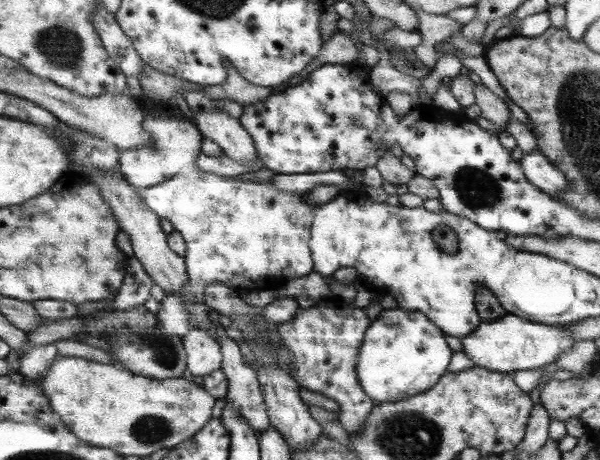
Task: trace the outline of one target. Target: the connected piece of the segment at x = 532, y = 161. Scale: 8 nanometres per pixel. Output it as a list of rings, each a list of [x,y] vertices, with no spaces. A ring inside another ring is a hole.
[[[537,150],[529,154],[525,153],[518,163],[525,179],[548,196],[555,197],[562,192],[566,182],[563,174]]]

